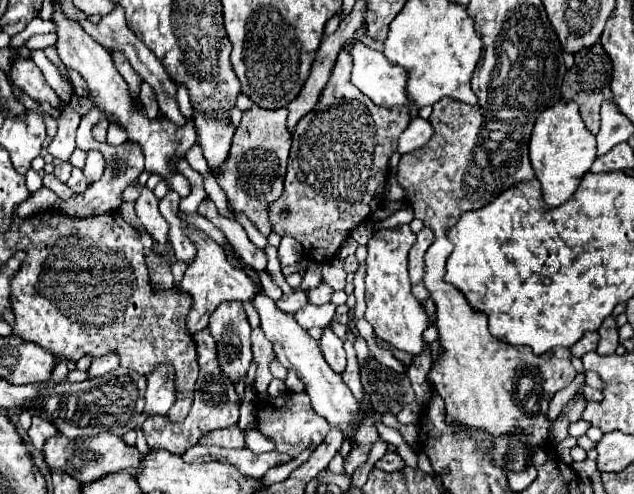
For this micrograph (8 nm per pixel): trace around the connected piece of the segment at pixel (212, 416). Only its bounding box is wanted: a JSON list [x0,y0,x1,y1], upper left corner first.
[141,330,239,456]

